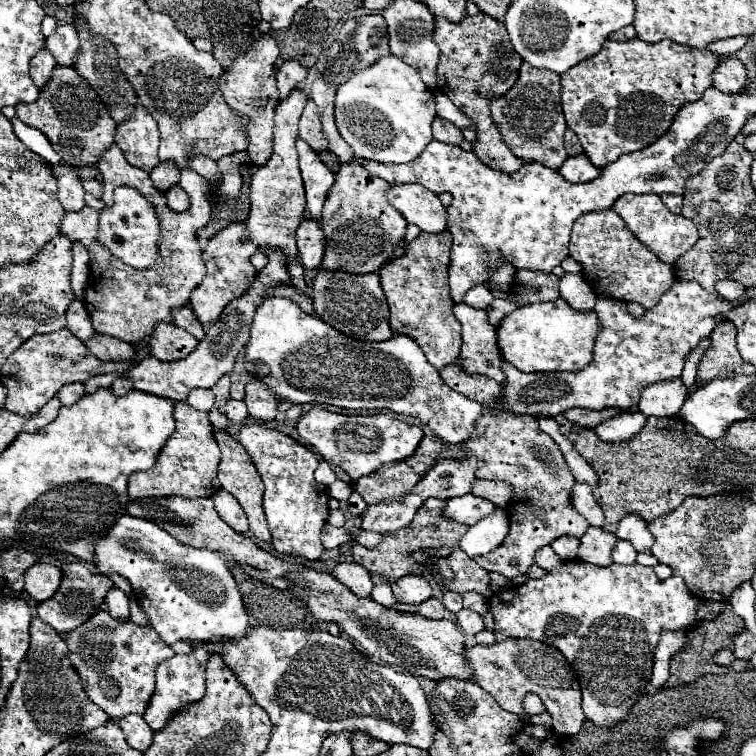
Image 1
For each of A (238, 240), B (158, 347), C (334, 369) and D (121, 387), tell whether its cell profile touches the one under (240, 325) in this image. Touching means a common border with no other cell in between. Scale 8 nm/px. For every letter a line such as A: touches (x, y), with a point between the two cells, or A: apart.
A: touches (228, 304)
B: touches (175, 359)
C: touches (250, 325)
D: touches (129, 380)

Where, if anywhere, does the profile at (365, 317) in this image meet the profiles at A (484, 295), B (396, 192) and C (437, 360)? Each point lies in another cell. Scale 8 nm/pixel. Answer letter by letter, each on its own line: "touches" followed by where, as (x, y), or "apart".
A: apart
B: apart
C: touches (386, 302)

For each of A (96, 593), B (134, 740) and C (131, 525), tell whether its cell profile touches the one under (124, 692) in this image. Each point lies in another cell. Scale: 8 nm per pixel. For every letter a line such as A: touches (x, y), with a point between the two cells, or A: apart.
A: touches (85, 621)
B: touches (128, 714)
C: touches (159, 636)

